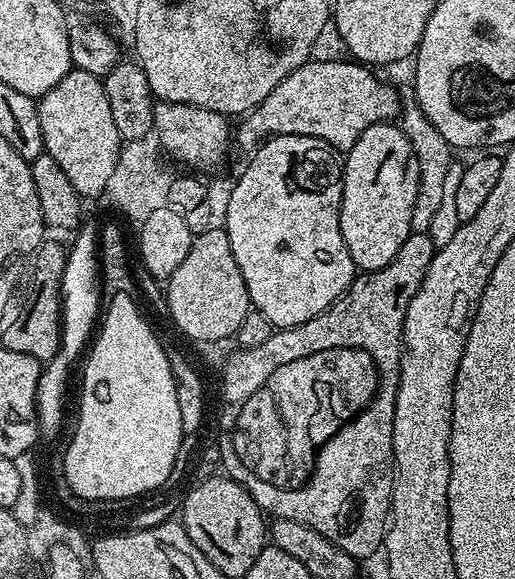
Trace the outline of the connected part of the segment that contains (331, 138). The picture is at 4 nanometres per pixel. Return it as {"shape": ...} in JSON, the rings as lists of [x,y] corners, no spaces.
{"shape":[[[356,61],[303,63],[273,89],[271,96],[244,115],[235,138],[248,148],[256,147],[274,134],[315,136],[331,144],[338,152],[347,152],[371,124],[396,119],[399,114],[399,94],[376,78],[370,67]]]}

